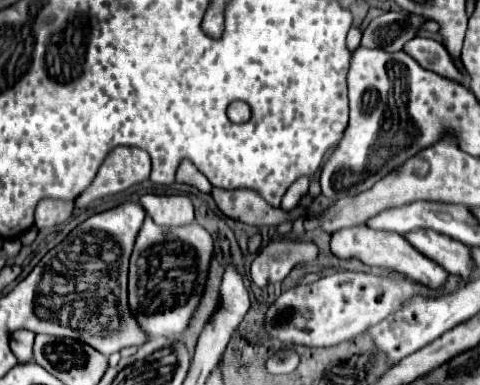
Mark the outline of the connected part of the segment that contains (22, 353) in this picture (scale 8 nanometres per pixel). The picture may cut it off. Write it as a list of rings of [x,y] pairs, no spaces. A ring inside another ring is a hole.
[[[19,329],[15,335],[11,335],[11,351],[15,353],[19,363],[31,363],[33,361],[33,339],[35,333]]]

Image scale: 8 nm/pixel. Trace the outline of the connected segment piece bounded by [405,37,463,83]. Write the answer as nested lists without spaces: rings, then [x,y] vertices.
[[[415,37],[405,45],[405,51],[425,69],[439,73],[445,79],[463,83],[463,73],[455,67],[451,55],[447,53],[447,49],[433,41],[433,39],[425,39],[425,37]]]

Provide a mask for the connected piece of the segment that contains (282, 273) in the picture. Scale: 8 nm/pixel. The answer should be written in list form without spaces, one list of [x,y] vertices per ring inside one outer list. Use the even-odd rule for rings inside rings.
[[[273,241],[261,249],[251,263],[251,279],[255,285],[283,281],[289,271],[301,263],[317,257],[317,247],[311,241]]]

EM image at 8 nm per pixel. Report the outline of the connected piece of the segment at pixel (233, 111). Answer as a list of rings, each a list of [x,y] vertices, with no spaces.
[[[235,101],[235,103],[229,105],[227,115],[229,115],[231,121],[235,121],[235,123],[243,123],[243,121],[249,119],[251,111],[249,111],[249,105],[247,105],[247,103],[243,103],[243,101]]]

